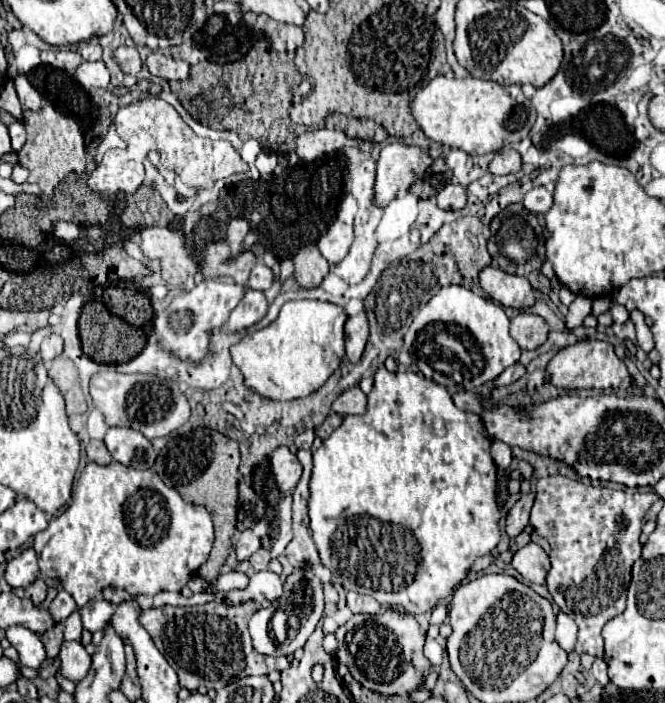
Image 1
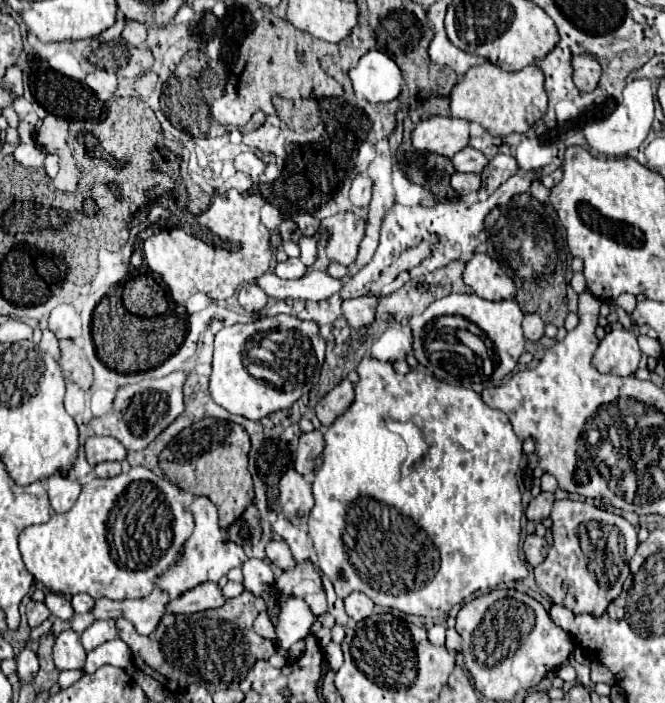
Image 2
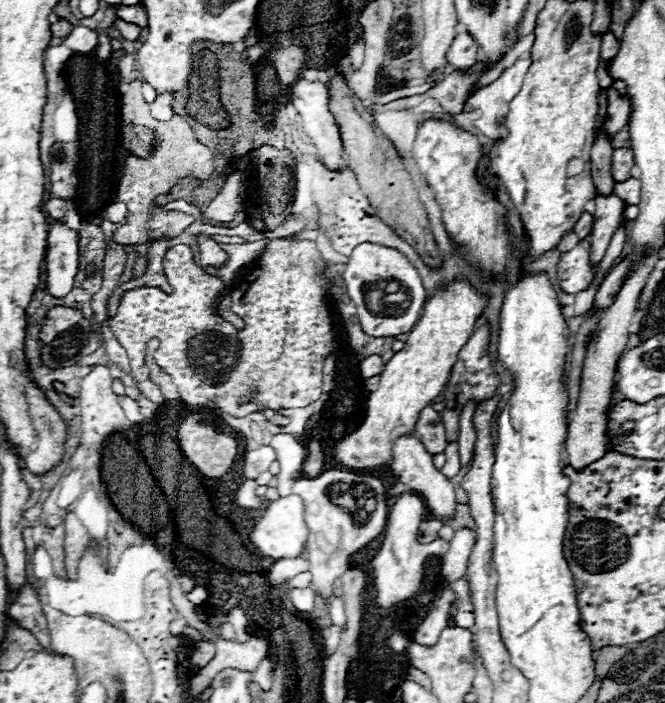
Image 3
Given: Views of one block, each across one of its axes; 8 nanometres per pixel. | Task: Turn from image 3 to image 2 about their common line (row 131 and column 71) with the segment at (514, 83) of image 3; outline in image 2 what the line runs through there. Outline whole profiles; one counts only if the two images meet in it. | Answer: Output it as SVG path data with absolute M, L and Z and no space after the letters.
M62 470L48 478L48 496L54 512L68 512L80 494L80 482L68 478Z

